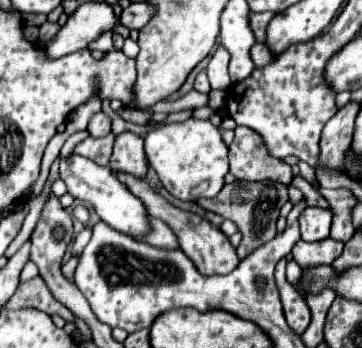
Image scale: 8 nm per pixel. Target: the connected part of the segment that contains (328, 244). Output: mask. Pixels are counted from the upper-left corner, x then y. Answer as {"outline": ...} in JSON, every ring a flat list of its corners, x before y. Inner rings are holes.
{"outline":[[330,237,316,243,298,241,292,249,292,257,302,269,312,269,318,265,332,265,332,261,340,257,342,249,344,249,344,243]]}

